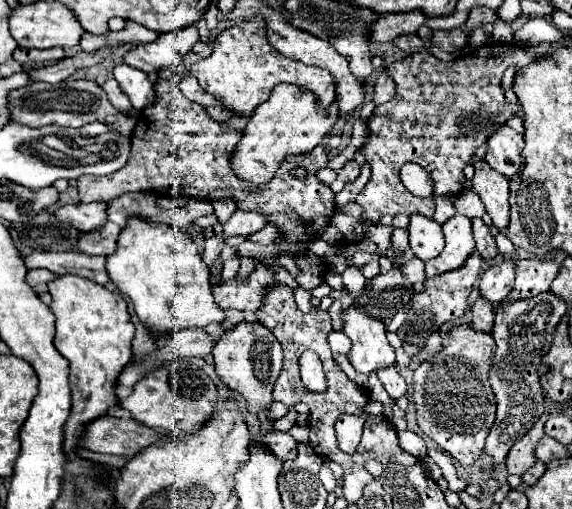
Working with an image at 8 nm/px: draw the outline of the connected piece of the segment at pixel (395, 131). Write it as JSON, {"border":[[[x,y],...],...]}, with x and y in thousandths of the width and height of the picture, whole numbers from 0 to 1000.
{"border":[[[853,84],[783,124],[759,108],[738,116],[738,100],[682,124],[675,147],[692,163],[692,187],[654,214],[643,234],[643,265],[629,289],[640,320],[650,328],[647,356],[622,391],[622,399],[636,407],[633,426],[661,438],[668,422],[759,422],[759,391],[720,383],[696,352],[699,328],[713,316],[731,320],[755,344],[759,383],[804,379],[815,356],[811,328],[825,316],[829,297],[850,281],[864,250],[885,242],[895,226],[916,230],[902,187],[874,171],[881,136],[888,128],[916,132],[934,120],[934,112],[927,96]]]}

